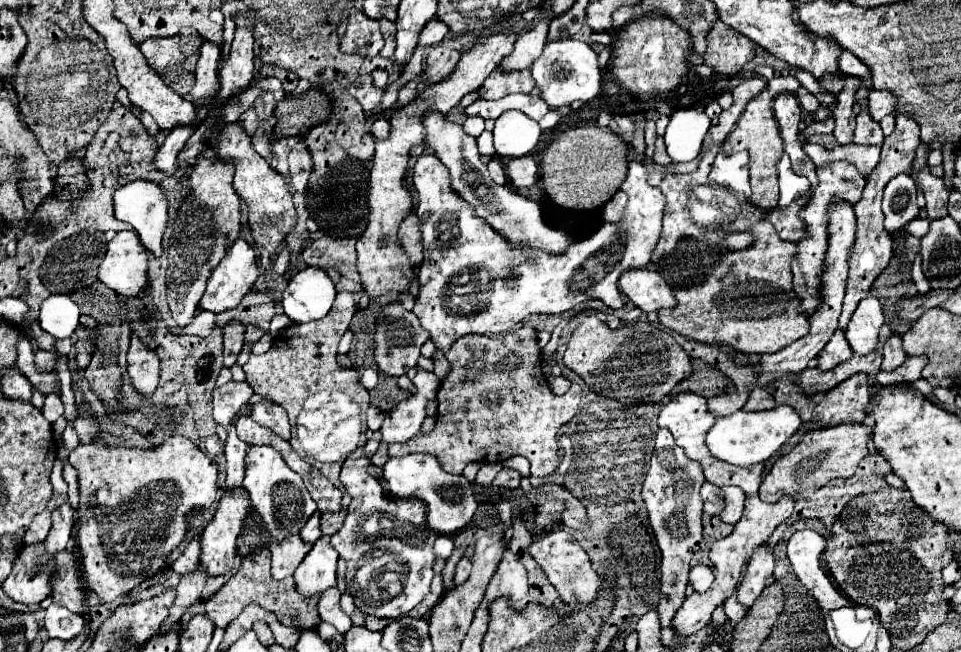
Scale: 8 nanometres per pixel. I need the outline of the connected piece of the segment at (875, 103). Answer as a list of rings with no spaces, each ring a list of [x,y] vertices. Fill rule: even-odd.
[[[872,90],[868,96],[868,112],[876,122],[880,122],[884,116],[894,112],[894,102],[896,102],[896,98],[890,92]]]

